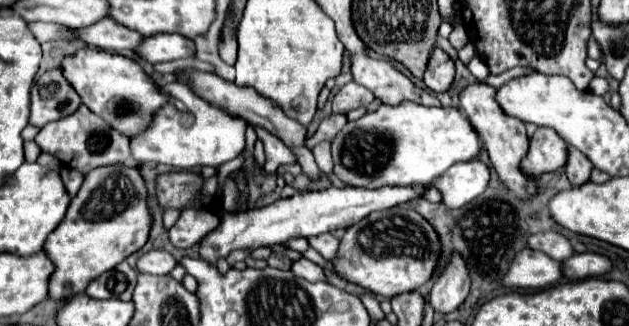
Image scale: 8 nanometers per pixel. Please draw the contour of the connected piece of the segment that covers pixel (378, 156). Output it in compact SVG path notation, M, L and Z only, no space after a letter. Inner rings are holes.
M413 101L399 103L397 107L381 105L373 113L365 113L357 121L349 121L333 141L333 163L335 175L353 187L393 187L393 185L429 185L433 177L441 175L459 161L479 159L483 151L481 137L469 123L469 119L455 107L425 107Z

